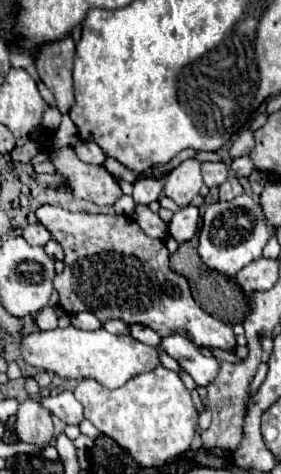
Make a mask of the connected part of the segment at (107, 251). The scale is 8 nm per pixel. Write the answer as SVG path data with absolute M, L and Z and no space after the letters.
M41 205L35 211L39 223L55 237L55 241L65 251L65 269L61 275L55 277L55 289L59 293L59 307L65 313L81 313L91 311L97 315L103 323L109 319L123 319L129 325L139 323L145 327L151 327L161 337L167 335L183 335L197 347L209 347L209 349L225 349L231 351L235 347L235 335L229 325L223 321L211 317L205 313L191 297L189 283L179 273L171 271L169 267L169 251L161 239L151 239L145 235L145 231L137 225L135 219L127 215L95 215L95 213L73 213L67 209L61 209L57 205Z

